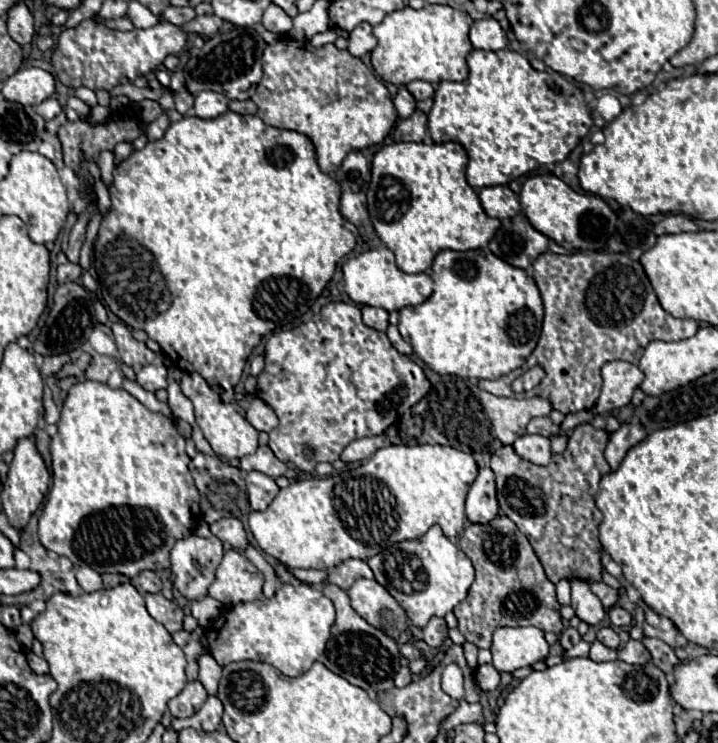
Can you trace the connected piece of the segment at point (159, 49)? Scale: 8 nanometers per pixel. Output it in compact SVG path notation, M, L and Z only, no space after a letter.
M85 19L77 27L65 27L61 31L57 47L53 49L51 65L65 87L89 87L93 91L113 89L123 83L133 83L139 75L147 75L157 69L167 55L179 53L185 47L185 39L185 31L167 21L159 21L149 29L133 29L123 33L93 19Z

